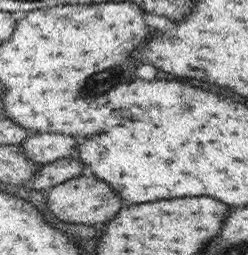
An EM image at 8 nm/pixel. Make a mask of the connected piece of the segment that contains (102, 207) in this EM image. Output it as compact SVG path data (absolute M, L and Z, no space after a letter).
M92 176L70 178L48 189L44 195L46 195L46 208L52 212L54 218L74 224L106 222L108 218L114 218L114 214L122 208L120 196L116 196L106 182L100 182L98 178L94 180Z

